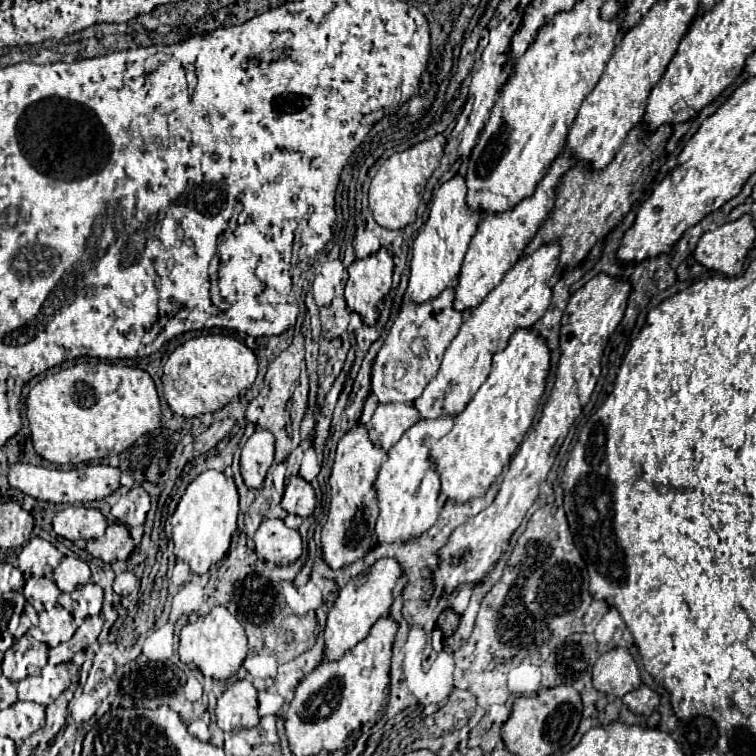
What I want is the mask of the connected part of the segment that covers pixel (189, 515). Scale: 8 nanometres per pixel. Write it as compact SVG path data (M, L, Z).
M209 469L199 473L187 487L185 495L177 503L177 509L171 517L173 525L173 545L175 555L185 559L191 565L191 571L203 575L211 565L219 563L231 543L233 533L237 531L237 515L239 515L239 495L233 477L227 477L221 471Z

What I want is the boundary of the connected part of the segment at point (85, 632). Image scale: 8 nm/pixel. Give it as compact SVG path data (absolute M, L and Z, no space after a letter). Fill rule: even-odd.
M94 615L87 618L75 632L75 639L87 639L93 643L98 643L98 636L101 633L105 620L102 615Z

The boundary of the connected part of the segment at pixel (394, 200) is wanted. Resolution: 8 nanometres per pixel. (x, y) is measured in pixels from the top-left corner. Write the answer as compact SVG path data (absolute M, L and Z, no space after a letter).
M437 133L431 139L415 143L413 147L391 155L381 165L381 169L377 171L377 175L373 177L371 187L369 187L369 209L381 227L403 229L415 221L415 213L417 213L417 207L421 203L425 183L431 177L431 173L439 167L439 159L443 155L445 141L447 139L441 133Z

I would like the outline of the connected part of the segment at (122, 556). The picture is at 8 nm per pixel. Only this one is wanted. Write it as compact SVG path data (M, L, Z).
M119 523L109 525L103 537L85 542L85 550L89 554L108 564L125 561L133 549L135 543L129 535L129 529Z

